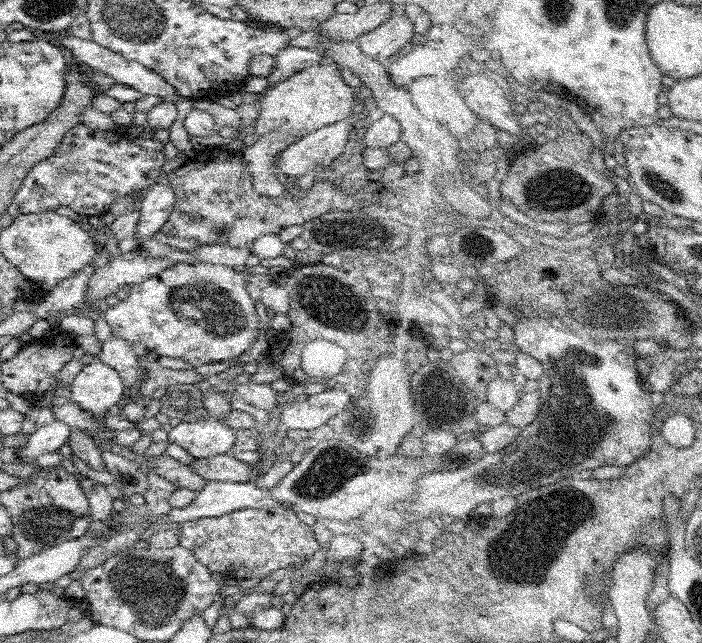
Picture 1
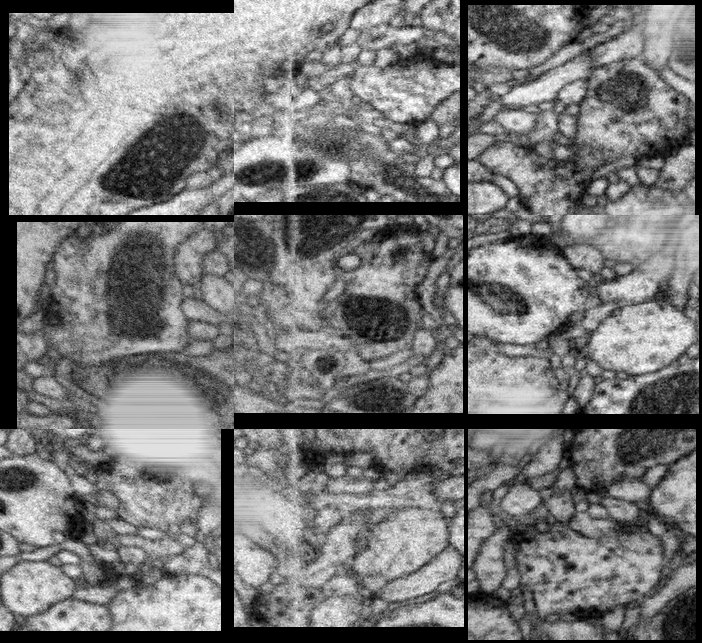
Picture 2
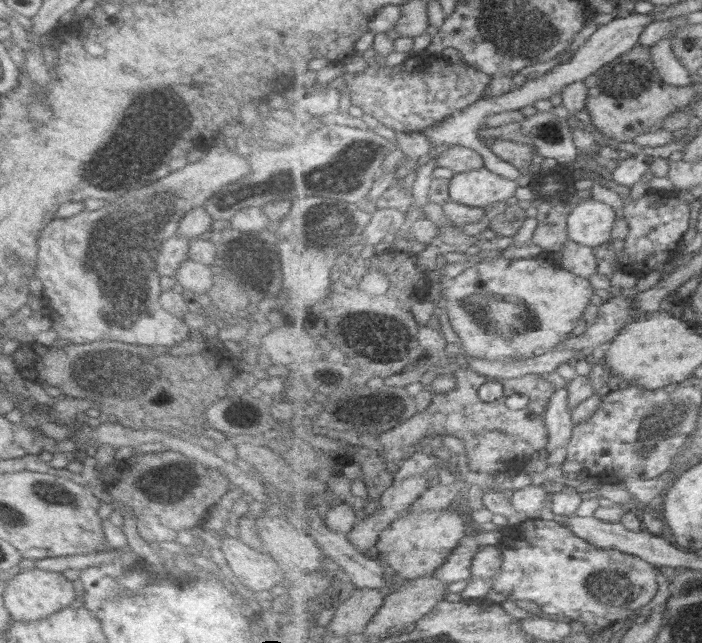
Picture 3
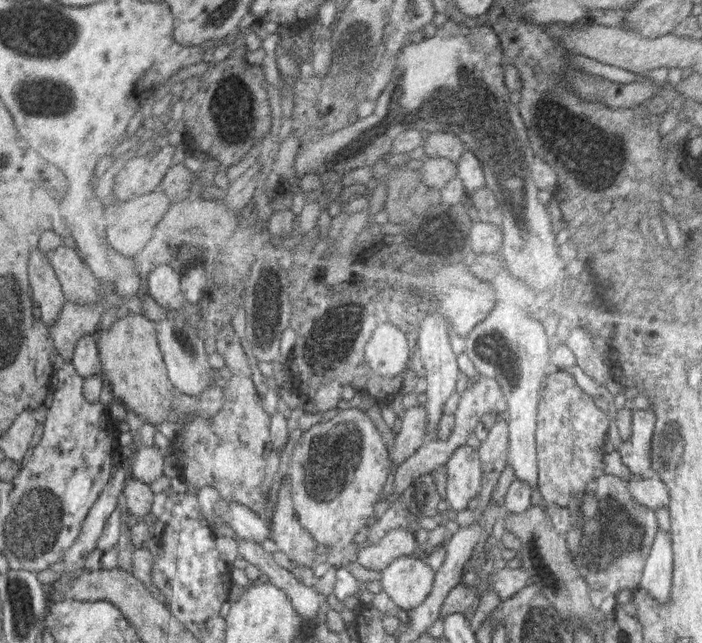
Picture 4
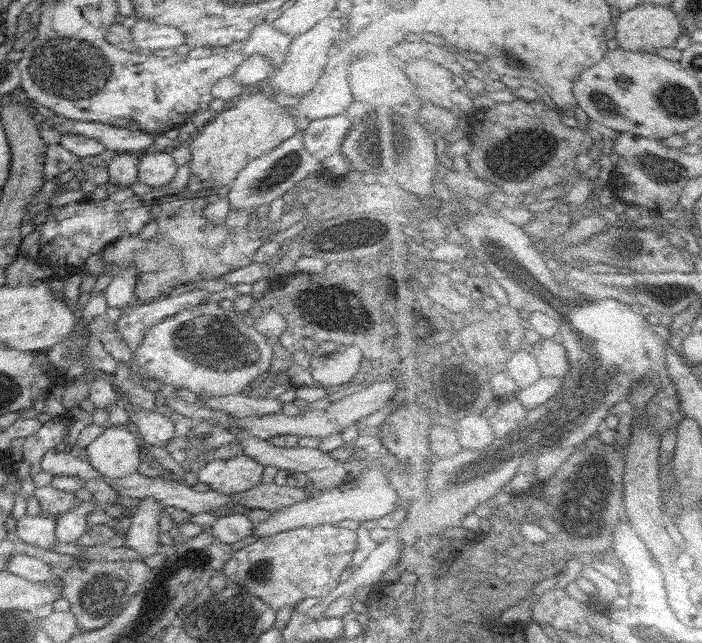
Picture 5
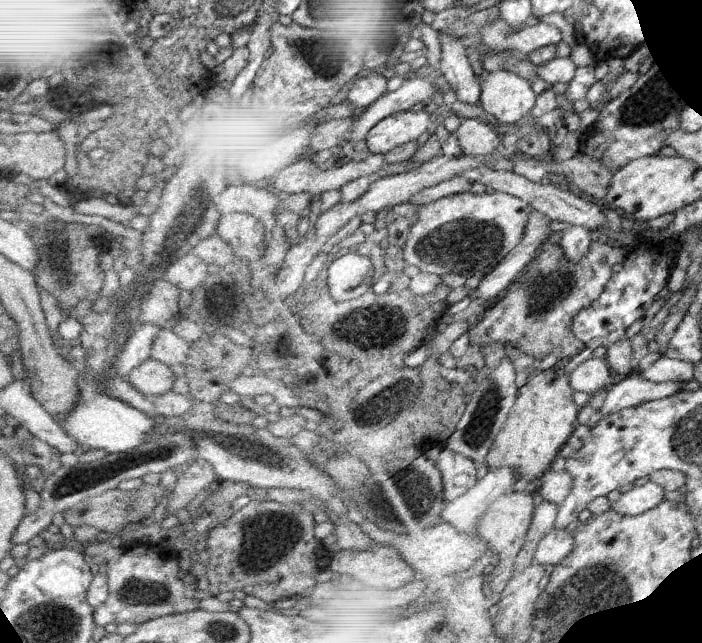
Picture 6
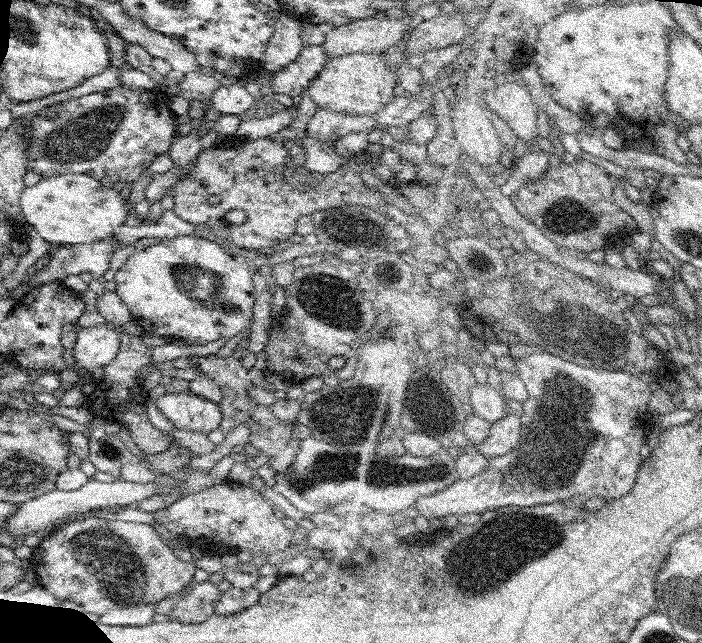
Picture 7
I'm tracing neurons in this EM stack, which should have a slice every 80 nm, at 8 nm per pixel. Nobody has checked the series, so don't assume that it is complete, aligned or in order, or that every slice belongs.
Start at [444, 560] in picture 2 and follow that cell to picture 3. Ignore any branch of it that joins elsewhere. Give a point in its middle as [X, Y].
[417, 598]

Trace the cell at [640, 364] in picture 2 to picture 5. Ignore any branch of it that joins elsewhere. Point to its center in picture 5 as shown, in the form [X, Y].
[29, 318]

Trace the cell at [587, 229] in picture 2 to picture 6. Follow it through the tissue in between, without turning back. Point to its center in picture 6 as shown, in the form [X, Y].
[509, 97]

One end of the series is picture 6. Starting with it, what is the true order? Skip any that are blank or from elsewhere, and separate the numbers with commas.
6, 5, 4, 1, 3, 7, 2

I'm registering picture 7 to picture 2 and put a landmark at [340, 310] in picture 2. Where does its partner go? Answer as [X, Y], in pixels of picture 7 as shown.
[358, 319]

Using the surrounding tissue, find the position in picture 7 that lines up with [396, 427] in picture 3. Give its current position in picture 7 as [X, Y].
[337, 208]

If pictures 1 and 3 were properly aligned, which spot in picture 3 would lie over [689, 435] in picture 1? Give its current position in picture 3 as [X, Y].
[0, 258]

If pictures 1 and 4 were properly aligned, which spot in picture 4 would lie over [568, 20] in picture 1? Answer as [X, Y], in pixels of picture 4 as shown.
[60, 90]

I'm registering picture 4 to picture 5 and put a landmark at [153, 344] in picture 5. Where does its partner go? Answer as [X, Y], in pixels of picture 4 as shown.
[318, 518]

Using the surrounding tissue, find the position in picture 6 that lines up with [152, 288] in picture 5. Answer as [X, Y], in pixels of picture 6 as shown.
[545, 267]

